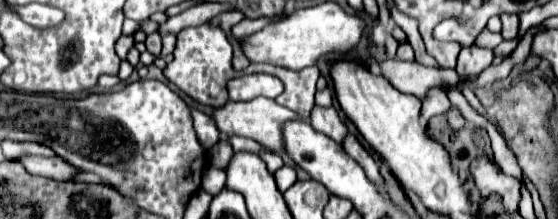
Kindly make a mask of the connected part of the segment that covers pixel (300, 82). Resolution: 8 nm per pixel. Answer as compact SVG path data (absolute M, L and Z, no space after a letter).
M250 64L246 70L242 70L242 74L256 74L256 72L264 72L280 78L284 84L284 92L280 94L280 98L276 98L276 102L294 112L300 112L300 116L304 116L304 120L308 122L308 112L312 110L316 82L320 76L320 70L316 66L294 72L274 64Z

